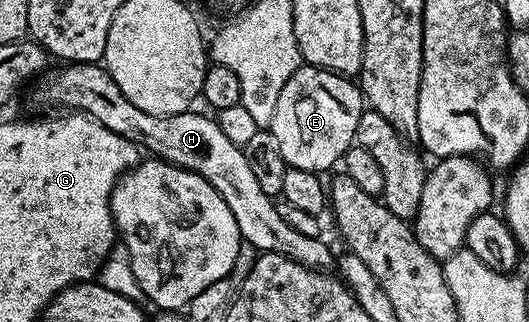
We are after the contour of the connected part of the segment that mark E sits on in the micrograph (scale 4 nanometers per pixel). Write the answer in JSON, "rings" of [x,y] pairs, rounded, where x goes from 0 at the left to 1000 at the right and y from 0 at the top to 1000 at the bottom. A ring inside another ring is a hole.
{"rings":[[[571,202],[550,230],[548,248],[529,280],[527,314],[522,317],[518,370],[507,391],[520,438],[527,438],[527,475],[535,475],[541,519],[580,525],[601,537],[628,534],[629,516],[643,509],[658,457],[669,453],[675,425],[679,363],[694,339],[682,273],[665,242],[641,233],[635,220],[620,220],[609,208]]]}

